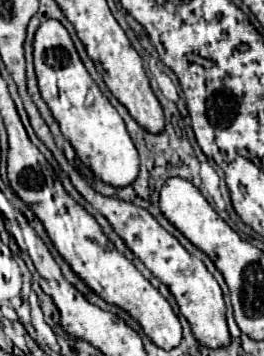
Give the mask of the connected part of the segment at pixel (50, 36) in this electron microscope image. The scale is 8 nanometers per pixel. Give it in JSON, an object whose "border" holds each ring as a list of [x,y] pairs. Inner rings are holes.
{"border":[[[47,19],[47,23],[41,23],[35,31],[33,61],[41,97],[59,123],[63,137],[73,145],[77,157],[107,185],[125,187],[133,183],[139,175],[137,149],[129,139],[121,115],[83,67],[67,29],[59,21]]]}

